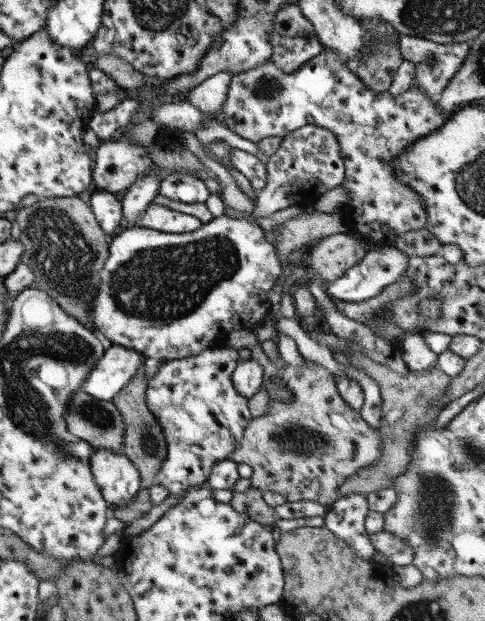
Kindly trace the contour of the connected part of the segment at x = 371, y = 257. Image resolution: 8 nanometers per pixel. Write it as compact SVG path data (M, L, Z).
M379 245L373 251L367 251L358 263L344 271L342 276L328 282L326 295L331 299L340 299L347 303L359 303L366 299L375 297L381 290L395 283L404 275L408 268L407 257L393 245Z

